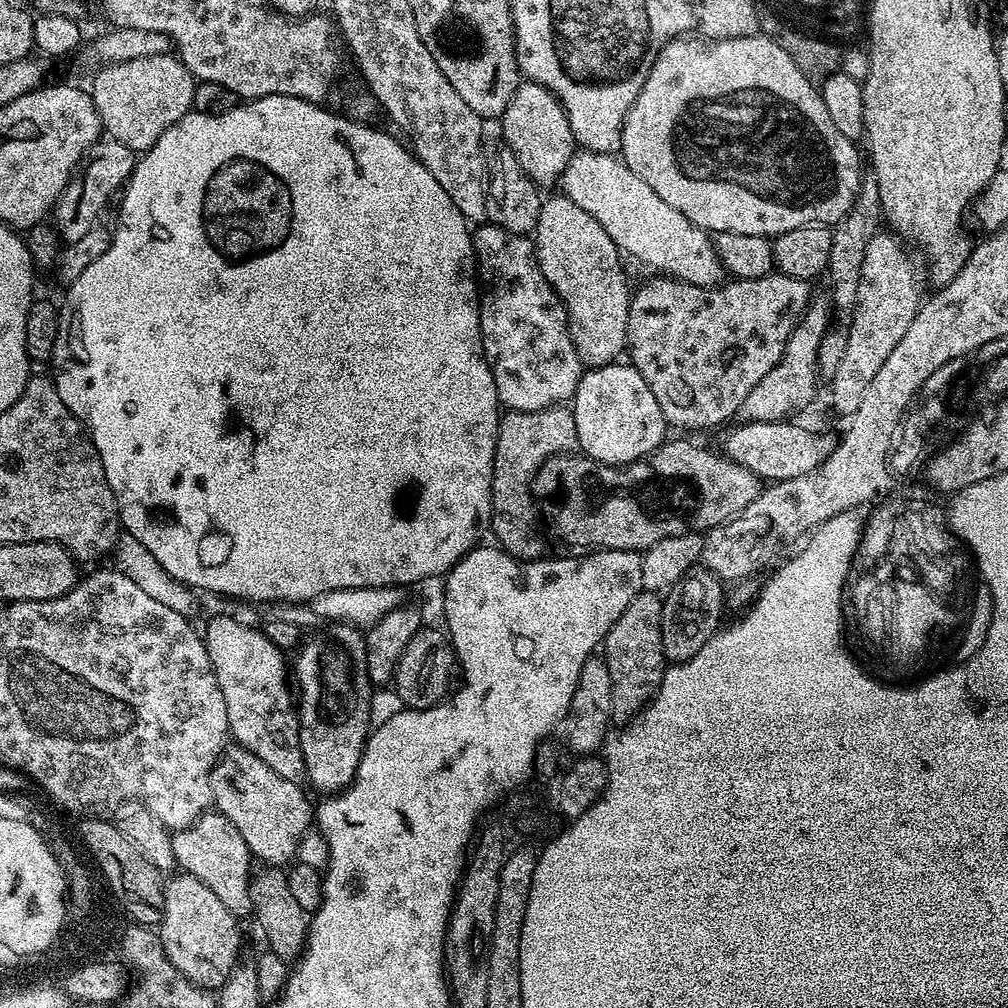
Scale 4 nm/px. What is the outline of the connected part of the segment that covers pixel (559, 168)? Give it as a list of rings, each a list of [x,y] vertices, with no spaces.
[[[522,82],[514,90],[514,98],[506,106],[504,115],[499,117],[503,143],[514,150],[514,158],[526,170],[526,174],[536,185],[555,185],[566,170],[570,158],[578,145],[570,130],[568,112],[560,104],[559,98],[541,84]]]

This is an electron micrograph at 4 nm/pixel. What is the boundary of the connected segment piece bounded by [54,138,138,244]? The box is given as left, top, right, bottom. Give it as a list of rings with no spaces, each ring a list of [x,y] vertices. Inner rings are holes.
[[[101,138],[95,144],[91,144],[84,159],[80,161],[77,169],[73,172],[70,182],[62,190],[59,200],[56,202],[54,209],[54,220],[56,216],[55,231],[58,233],[59,239],[64,244],[73,244],[78,242],[78,238],[82,238],[82,234],[86,234],[90,229],[97,227],[100,215],[104,212],[104,207],[112,200],[112,195],[119,193],[124,185],[128,183],[128,179],[132,176],[133,170],[136,168],[137,153],[130,150],[130,146],[122,146],[122,142],[111,138]]]

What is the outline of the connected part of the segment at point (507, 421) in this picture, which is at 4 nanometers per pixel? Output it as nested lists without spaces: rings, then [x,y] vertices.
[[[557,406],[554,408],[547,408],[546,410],[534,410],[533,412],[514,412],[511,410],[505,411],[500,417],[500,425],[498,426],[498,438],[496,439],[496,449],[494,450],[494,470],[492,471],[492,519],[490,521],[490,532],[496,535],[495,543],[504,551],[508,552],[517,560],[538,560],[545,555],[544,540],[536,533],[536,520],[538,524],[538,516],[535,511],[531,512],[534,508],[534,497],[532,494],[532,479],[536,476],[536,472],[543,466],[544,461],[549,456],[558,456],[561,454],[568,454],[573,451],[578,445],[578,430],[574,426],[574,414],[571,407]]]

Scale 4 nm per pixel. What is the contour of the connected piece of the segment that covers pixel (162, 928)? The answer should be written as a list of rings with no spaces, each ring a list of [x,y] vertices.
[[[180,872],[171,879],[164,886],[164,914],[158,925],[164,953],[191,984],[209,990],[219,989],[241,959],[238,918],[226,910],[226,905],[206,882],[188,872]]]

